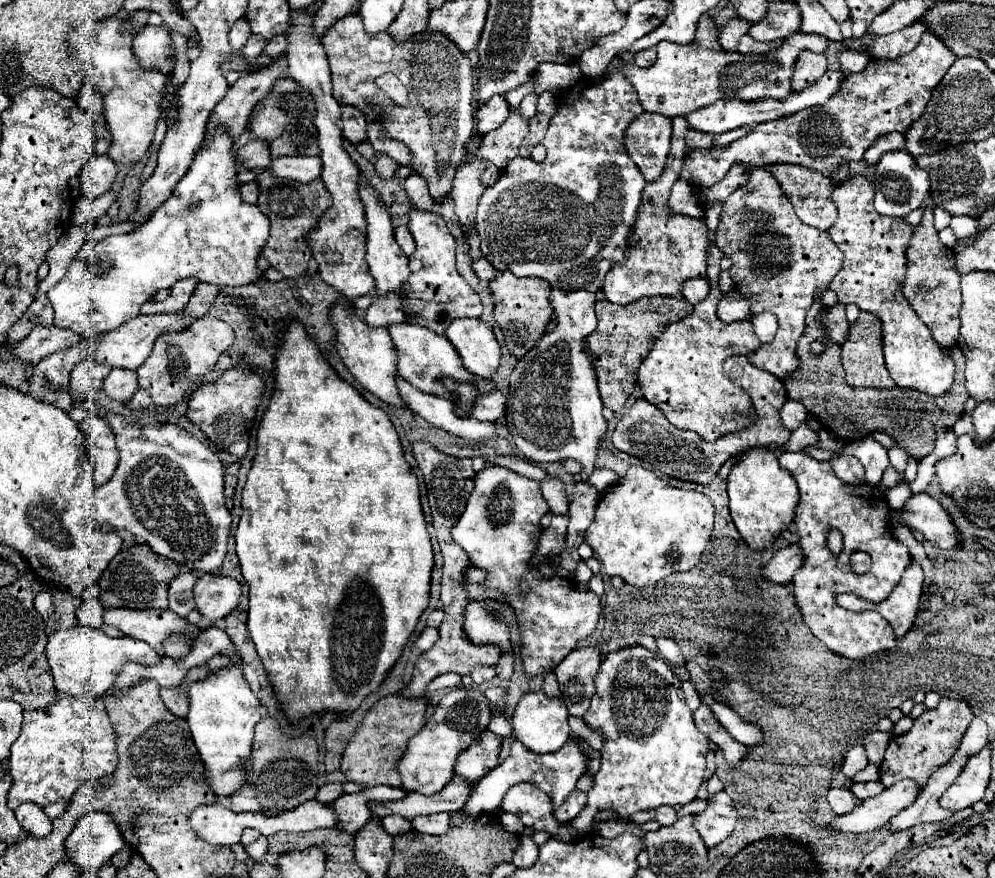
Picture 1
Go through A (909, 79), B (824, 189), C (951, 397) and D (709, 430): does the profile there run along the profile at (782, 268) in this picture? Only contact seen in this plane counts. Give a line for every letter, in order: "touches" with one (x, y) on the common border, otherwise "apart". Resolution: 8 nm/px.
A: touches (759, 166)
B: touches (792, 204)
C: touches (802, 334)
D: touches (716, 230)

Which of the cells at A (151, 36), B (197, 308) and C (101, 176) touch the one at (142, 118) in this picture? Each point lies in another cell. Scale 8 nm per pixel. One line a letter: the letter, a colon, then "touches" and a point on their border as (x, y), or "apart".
A: touches (139, 63)
B: apart
C: touches (113, 160)

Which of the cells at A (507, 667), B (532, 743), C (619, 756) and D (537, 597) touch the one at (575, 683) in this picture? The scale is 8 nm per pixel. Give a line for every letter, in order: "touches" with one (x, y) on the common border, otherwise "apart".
A: apart
B: touches (565, 706)
C: touches (594, 687)
D: touches (563, 657)

